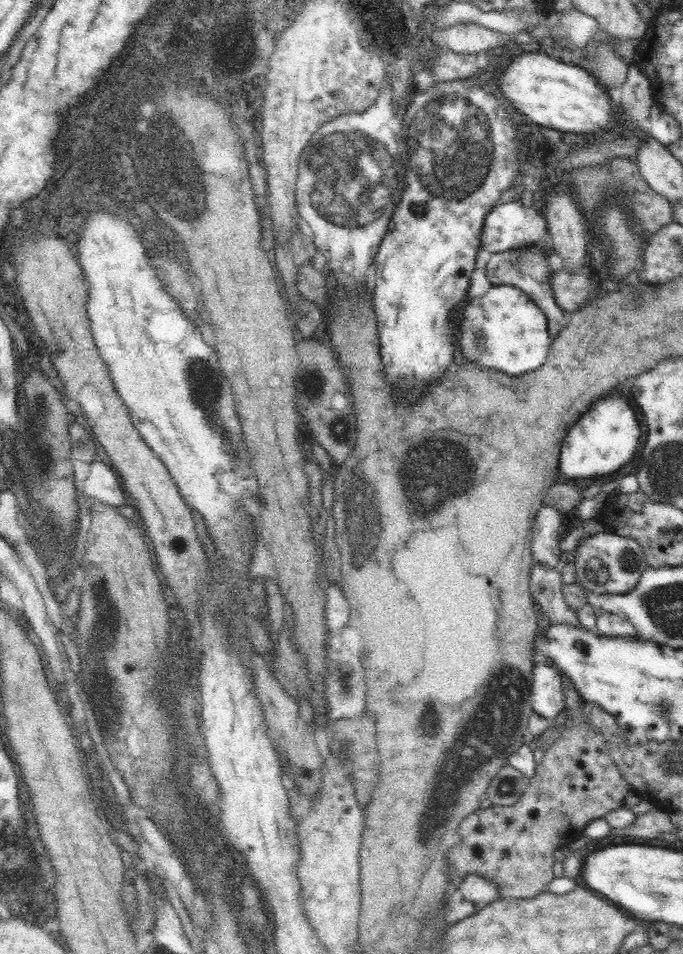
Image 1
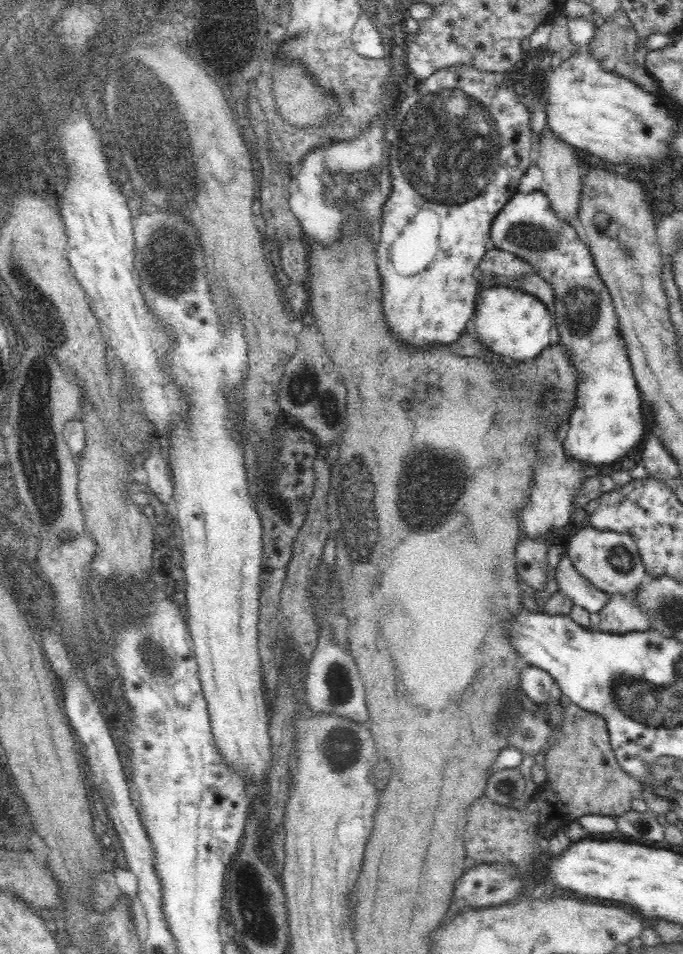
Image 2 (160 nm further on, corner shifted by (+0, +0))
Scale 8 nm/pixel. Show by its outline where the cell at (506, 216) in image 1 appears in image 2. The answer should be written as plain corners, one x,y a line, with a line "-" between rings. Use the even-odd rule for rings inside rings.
540,191
524,194
517,192
498,212
490,228
490,239
495,247
514,253
532,265
553,288
560,344
566,349
569,361
575,366
579,376
576,400
569,416
568,426
562,447
568,457
576,458
588,466
610,464
626,455
644,436
644,416
640,392
632,372
631,362
626,351
618,317
613,306
608,287
597,271
588,246
578,237
574,226
558,219
552,211
548,197

